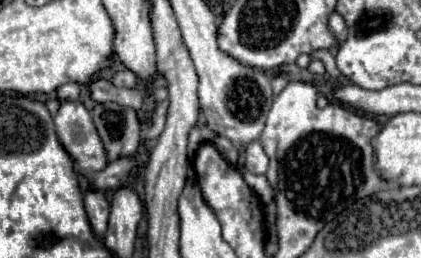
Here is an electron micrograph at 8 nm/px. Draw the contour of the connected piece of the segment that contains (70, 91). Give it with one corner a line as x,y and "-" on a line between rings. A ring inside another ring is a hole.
64,84
58,88
58,100
78,100
80,86
78,84

